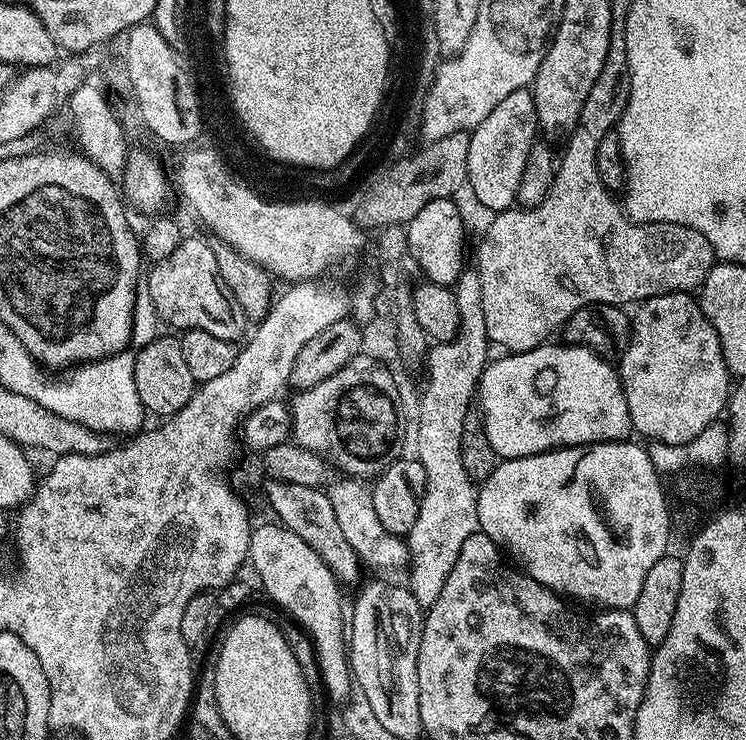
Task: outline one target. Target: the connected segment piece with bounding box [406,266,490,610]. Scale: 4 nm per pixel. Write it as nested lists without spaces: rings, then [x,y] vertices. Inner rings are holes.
[[[465,267],[454,285],[456,309],[458,310],[459,328],[456,337],[445,344],[433,343],[426,353],[428,377],[424,380],[424,393],[420,396],[420,417],[416,420],[416,452],[415,459],[422,462],[422,470],[426,470],[426,490],[420,499],[418,522],[408,531],[406,543],[410,557],[407,569],[406,587],[412,592],[418,606],[425,610],[438,602],[438,594],[442,594],[442,586],[446,586],[446,578],[450,578],[450,570],[454,570],[454,562],[458,562],[458,554],[462,554],[462,546],[470,534],[478,531],[478,495],[477,485],[466,474],[466,466],[462,466],[462,422],[466,422],[466,414],[473,407],[474,397],[480,387],[480,376],[489,363],[488,348],[490,341],[486,334],[486,314],[482,314],[482,278],[475,267]]]

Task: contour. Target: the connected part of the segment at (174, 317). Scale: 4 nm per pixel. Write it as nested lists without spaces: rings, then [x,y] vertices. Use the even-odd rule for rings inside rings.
[[[189,235],[163,262],[151,265],[152,273],[146,276],[146,287],[154,302],[156,312],[165,325],[173,324],[179,330],[206,330],[206,334],[214,334],[214,338],[222,338],[233,342],[239,341],[243,334],[246,321],[242,314],[242,306],[238,306],[238,298],[230,294],[230,286],[222,282],[222,274],[218,274],[218,262],[214,258],[214,250],[206,239]]]

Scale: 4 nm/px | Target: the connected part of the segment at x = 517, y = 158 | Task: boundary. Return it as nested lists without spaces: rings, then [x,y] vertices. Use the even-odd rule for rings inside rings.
[[[525,87],[505,96],[471,131],[467,180],[472,184],[479,201],[488,208],[497,212],[513,207],[523,167],[526,166],[530,146],[536,142],[538,129],[535,98],[531,89]]]

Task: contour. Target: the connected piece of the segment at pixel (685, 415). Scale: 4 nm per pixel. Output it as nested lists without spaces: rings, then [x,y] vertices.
[[[687,292],[650,296],[636,310],[636,316],[634,312],[630,320],[628,345],[618,357],[620,381],[626,394],[626,406],[630,410],[633,429],[637,433],[640,431],[648,442],[688,444],[698,438],[706,426],[717,423],[728,406],[730,373],[720,339],[714,326],[710,326],[706,314],[702,314],[699,299]]]

